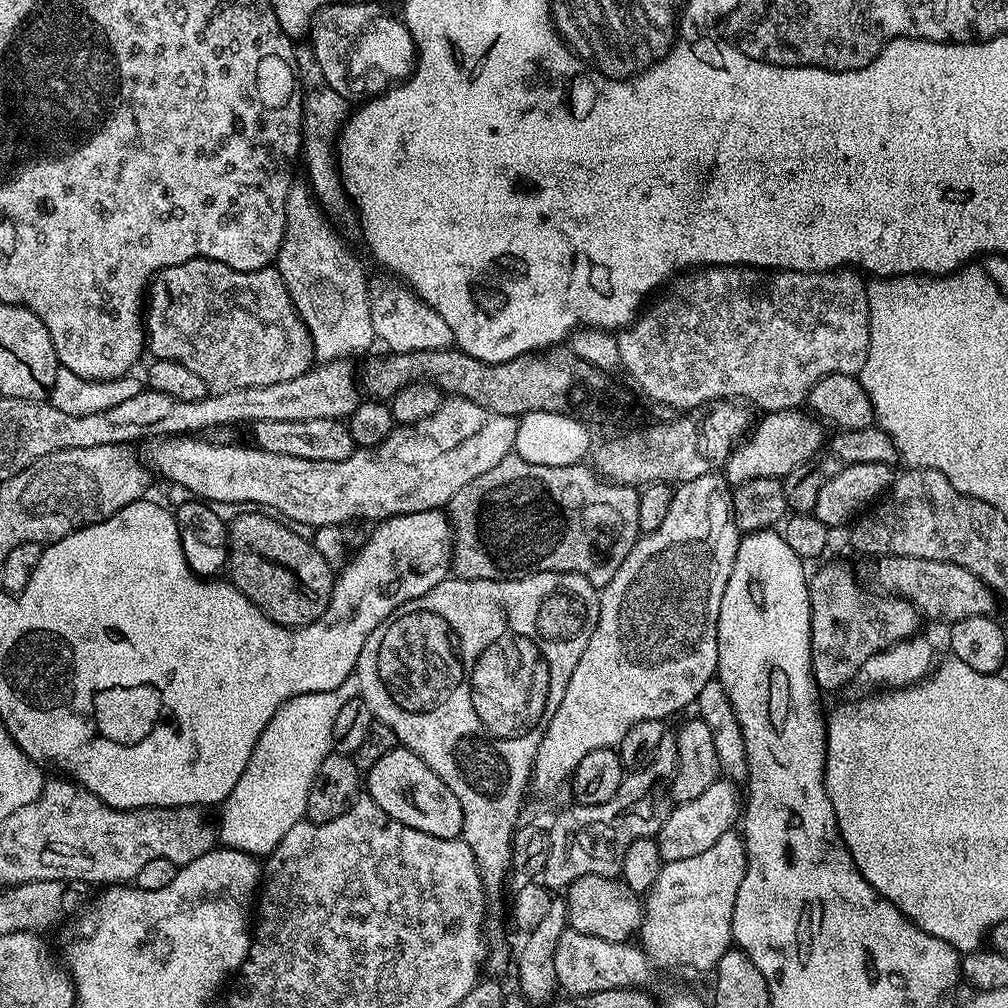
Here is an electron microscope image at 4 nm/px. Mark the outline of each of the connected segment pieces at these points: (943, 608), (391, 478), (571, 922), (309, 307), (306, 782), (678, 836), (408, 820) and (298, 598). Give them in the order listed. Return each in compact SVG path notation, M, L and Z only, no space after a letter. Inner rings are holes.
M882 556L872 568L872 580L881 593L908 600L921 617L945 620L952 625L962 618L978 618L995 613L998 597L978 577L957 564L913 556Z
M448 398L441 403L439 408L434 409L425 420L417 420L415 424L397 427L376 447L357 450L352 453L350 458L346 458L342 462L310 462L310 458L290 458L286 454L270 454L266 450L255 446L243 448L240 444L210 444L206 440L198 440L202 438L193 438L187 434L181 437L160 438L155 442L149 443L152 445L148 448L149 461L147 460L147 463L153 469L156 467L166 479L173 480L178 487L185 488L188 494L205 502L211 502L216 506L221 506L220 504L259 506L261 509L271 510L273 513L279 514L285 521L291 522L293 525L301 526L300 524L305 524L308 530L315 530L322 526L334 526L335 524L344 526L347 525L347 520L372 520L371 522L379 522L389 520L392 516L405 516L406 514L414 514L415 512L435 512L443 509L454 498L454 494L458 494L458 490L462 490L462 486L466 486L466 482L474 482L474 478L478 478L478 474L486 474L486 470L490 470L490 466L498 466L498 462L502 462L502 458L510 455L516 444L517 427L517 417L507 416L506 414L494 414L494 410L486 410L469 400Z
M583 876L566 889L568 928L578 934L606 938L606 942L629 943L639 933L644 920L641 897L622 878L614 876Z
M293 181L287 194L286 214L284 240L274 266L311 334L313 357L321 363L355 357L354 354L362 353L376 340L370 286L364 268L344 244L344 238L334 232L305 181Z
M353 674L349 680L342 682L329 692L311 692L290 698L270 718L266 730L258 738L254 750L250 754L250 762L246 770L242 770L242 778L238 778L238 784L234 790L230 790L228 799L222 805L220 820L218 816L218 840L223 847L242 850L246 854L257 858L267 857L282 842L286 836L286 830L308 815L308 799L310 798L310 786L318 774L318 766L333 751L332 731L334 730L334 718L338 718L338 710L346 706L346 702L357 699L360 694L360 683Z
M718 778L698 798L685 804L676 804L658 833L661 861L695 858L697 854L710 850L710 846L714 846L722 834L733 831L742 816L742 796L736 793L736 788L733 781Z
M397 746L386 754L377 764L366 773L367 795L390 818L402 822L406 826L414 826L414 830L422 830L426 834L434 834L434 838L455 840L463 833L462 806L458 798L454 798L454 790L418 758L410 749Z
M264 510L241 512L244 513L236 521L228 524L226 572L230 582L274 622L287 628L313 624L328 609L334 583L333 565L314 550L307 535L299 536L299 531L283 519Z

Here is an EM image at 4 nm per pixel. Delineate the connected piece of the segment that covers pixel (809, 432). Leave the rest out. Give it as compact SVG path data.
M787 408L763 413L724 461L722 475L732 486L754 478L782 478L790 474L794 466L809 463L823 444L825 447L824 431L825 425L808 410Z

